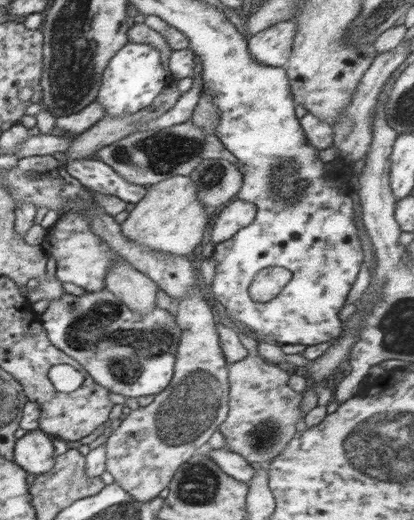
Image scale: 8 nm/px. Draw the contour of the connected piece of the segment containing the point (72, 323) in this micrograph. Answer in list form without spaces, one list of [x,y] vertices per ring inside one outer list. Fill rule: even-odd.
[[[105,288],[82,296],[65,293],[58,299],[49,300],[47,309],[40,315],[40,321],[42,330],[46,331],[53,346],[76,360],[89,378],[109,392],[126,398],[156,395],[163,392],[173,378],[182,332],[176,323],[176,317],[167,310],[153,307],[148,313],[135,312]]]

